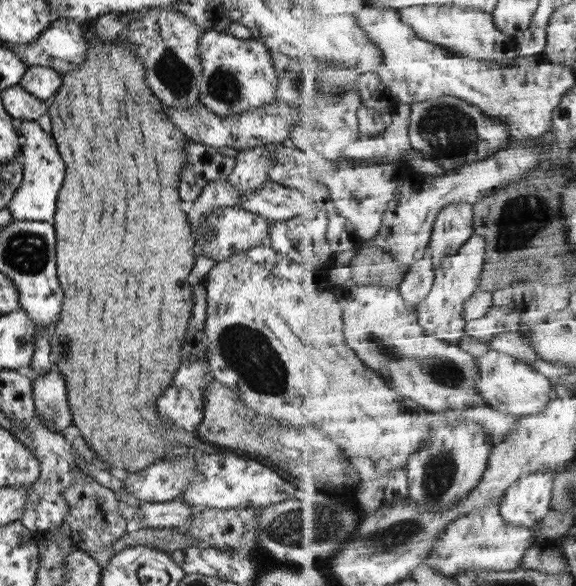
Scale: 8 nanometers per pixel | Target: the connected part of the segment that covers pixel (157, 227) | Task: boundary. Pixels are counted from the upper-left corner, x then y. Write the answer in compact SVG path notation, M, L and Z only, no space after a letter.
M76 22L88 51L83 62L69 72L61 75L59 88L51 99L47 100L46 112L50 118L50 135L56 143L56 147L64 162L64 177L57 191L55 199L55 212L51 223L54 228L54 263L57 270L58 284L63 292L63 302L59 312L59 319L51 328L48 342L50 352L55 355L56 361L53 365L63 375L66 386L66 401L72 418L72 426L77 427L82 439L90 446L96 455L105 462L105 470L111 467L122 468L126 474L137 472L146 466L153 464L163 458L166 448L169 445L197 446L201 440L197 439L195 431L185 432L179 428L167 427L155 410L155 400L159 393L171 382L171 377L181 362L179 346L187 321L191 318L192 288L188 281L188 275L196 259L193 251L193 228L189 225L185 212L179 204L181 199L177 195L178 178L180 170L186 161L185 145L191 142L162 111L162 104L152 93L144 81L145 68L142 60L128 47L122 43L123 36L120 33L113 33L115 38L110 42L104 42L94 33L94 27L89 27L87 22Z

